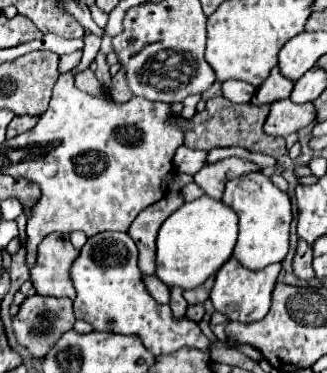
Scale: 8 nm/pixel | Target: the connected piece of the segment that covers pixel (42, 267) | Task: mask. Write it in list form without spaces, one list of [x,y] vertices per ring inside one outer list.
[[[49,234],[39,244],[37,266],[31,270],[31,282],[43,296],[75,298],[75,288],[69,276],[71,264],[77,260],[79,250],[71,244],[69,234]]]

